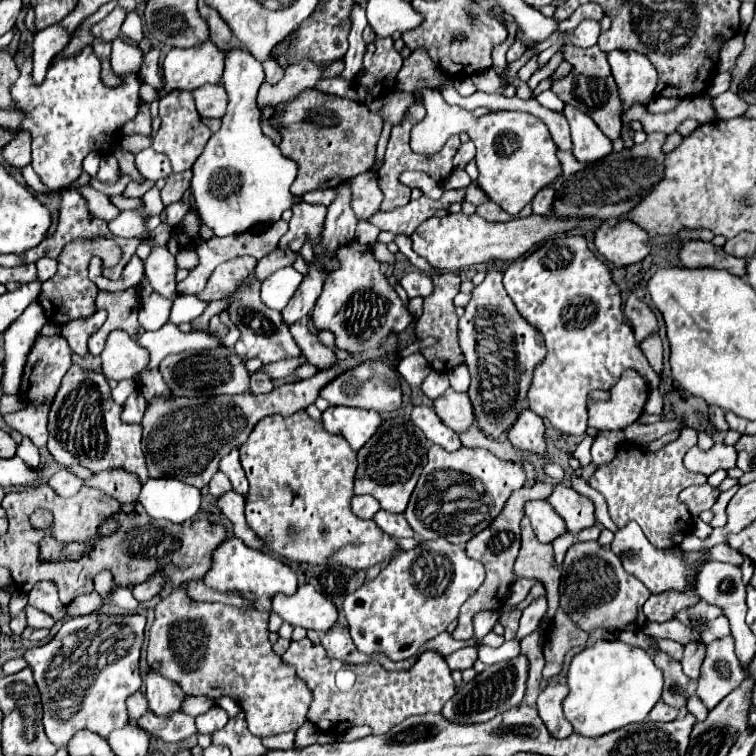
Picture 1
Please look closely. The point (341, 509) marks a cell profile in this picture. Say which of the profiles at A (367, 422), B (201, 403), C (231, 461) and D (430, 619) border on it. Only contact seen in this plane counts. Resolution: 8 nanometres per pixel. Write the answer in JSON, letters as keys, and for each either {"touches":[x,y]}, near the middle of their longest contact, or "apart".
{"A":{"touches":[338,434]},"B":{"touches":[270,415]},"C":{"touches":[244,472]},"D":{"touches":[391,556]}}

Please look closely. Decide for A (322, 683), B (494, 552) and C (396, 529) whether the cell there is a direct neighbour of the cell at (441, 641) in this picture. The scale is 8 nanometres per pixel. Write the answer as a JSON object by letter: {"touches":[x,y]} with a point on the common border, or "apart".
{"A":{"touches":[435,651]},"B":{"touches":[460,640]},"C":"apart"}

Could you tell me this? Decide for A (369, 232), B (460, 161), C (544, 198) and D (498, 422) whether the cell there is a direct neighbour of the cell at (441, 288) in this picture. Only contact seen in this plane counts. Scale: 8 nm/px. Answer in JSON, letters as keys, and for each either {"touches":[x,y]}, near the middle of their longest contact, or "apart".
{"A":"apart","B":"apart","C":"apart","D":{"touches":[458,342]}}

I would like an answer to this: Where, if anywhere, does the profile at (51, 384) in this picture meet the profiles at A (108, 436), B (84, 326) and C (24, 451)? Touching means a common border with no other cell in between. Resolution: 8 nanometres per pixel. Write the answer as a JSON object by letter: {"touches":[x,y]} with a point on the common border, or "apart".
{"A":{"touches":[61,382]},"B":{"touches":[67,342]},"C":"apart"}

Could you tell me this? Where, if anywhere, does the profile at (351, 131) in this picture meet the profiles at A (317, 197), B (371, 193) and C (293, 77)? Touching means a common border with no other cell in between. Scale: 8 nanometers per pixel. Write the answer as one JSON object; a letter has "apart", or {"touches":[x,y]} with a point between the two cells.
{"A":{"touches":[317,189]},"B":{"touches":[358,174]},"C":{"touches":[306,89]}}

